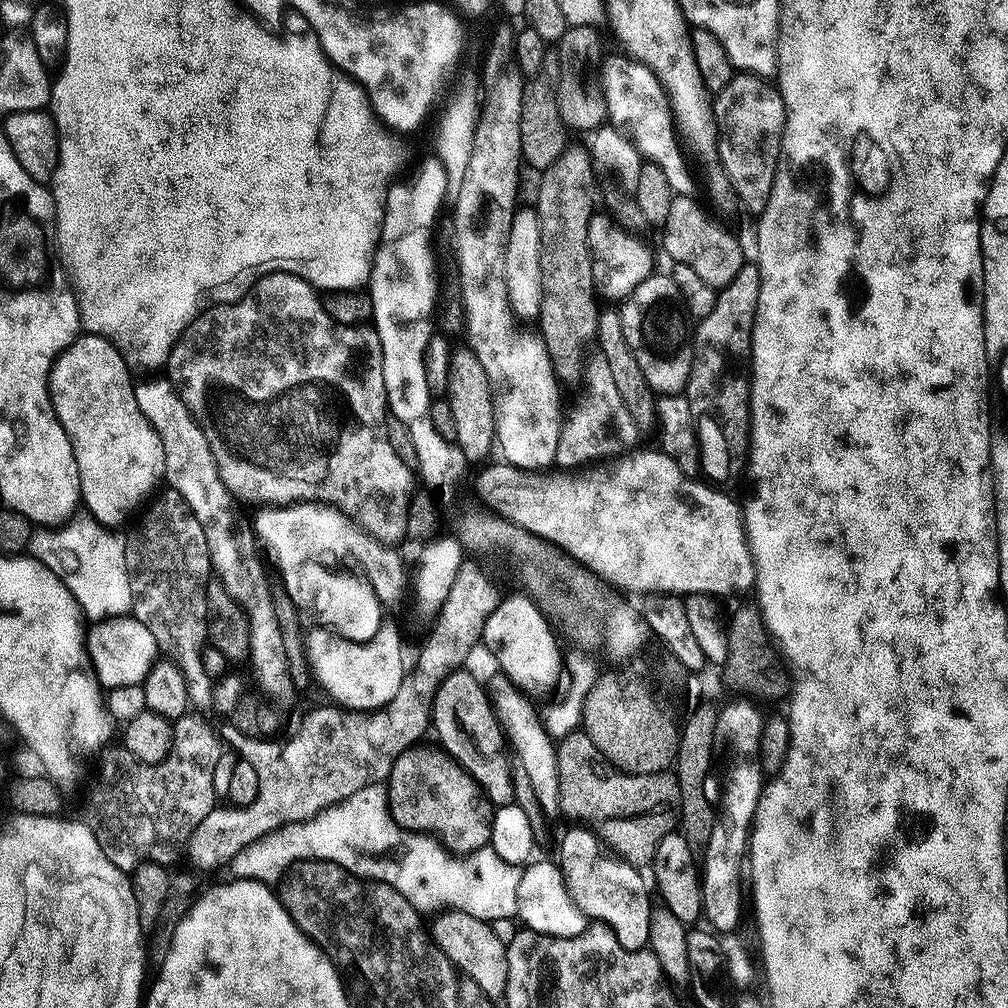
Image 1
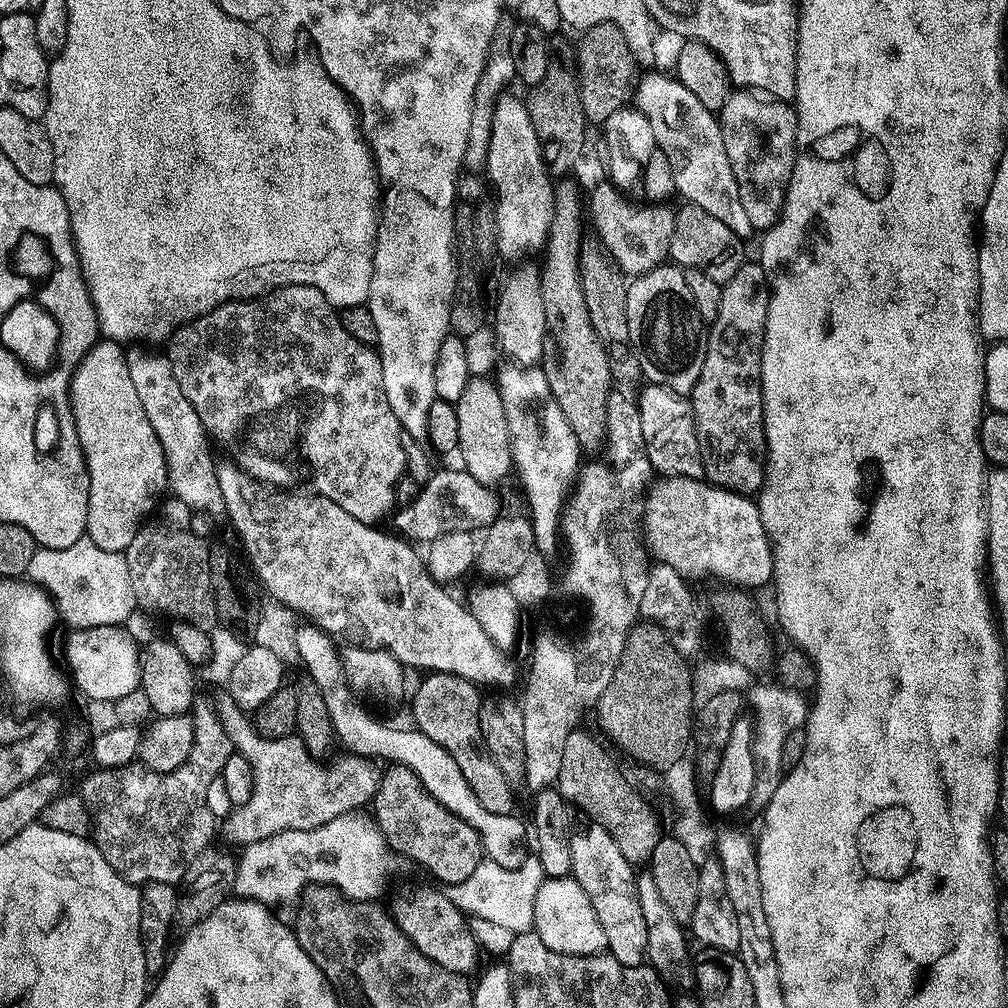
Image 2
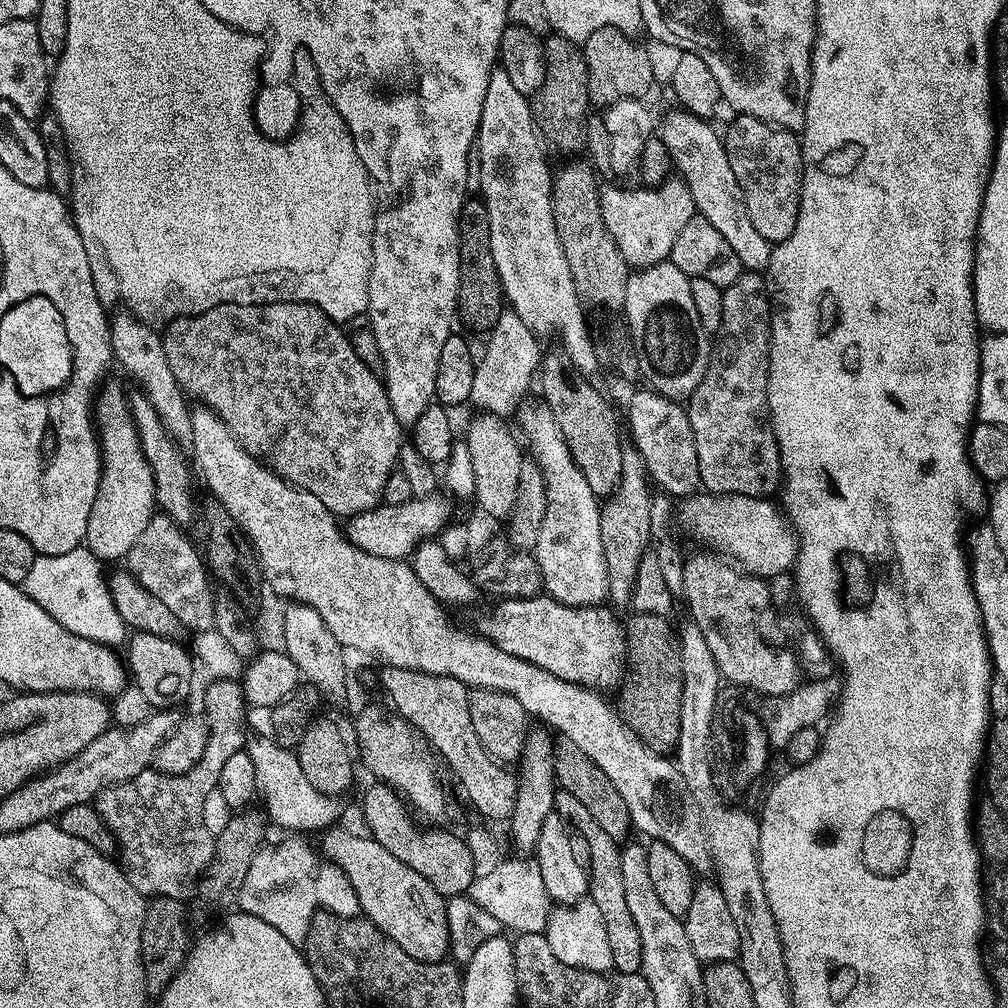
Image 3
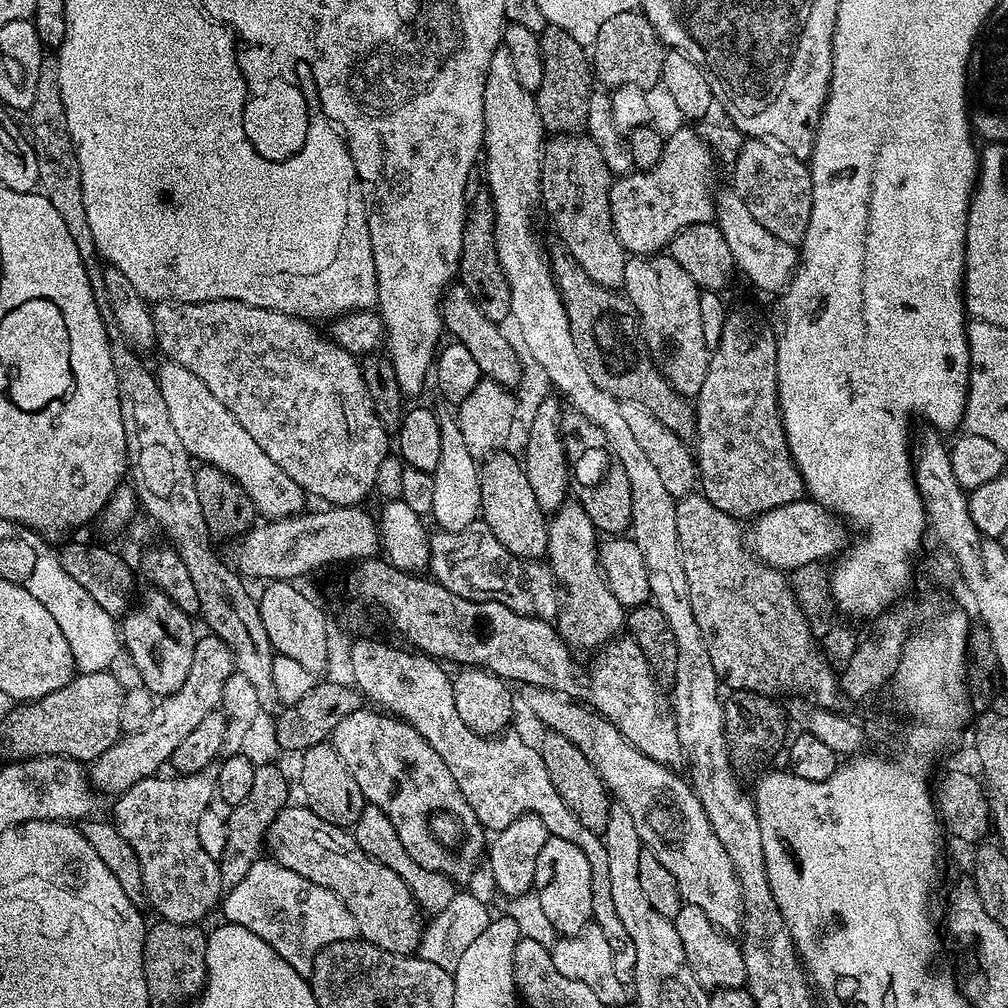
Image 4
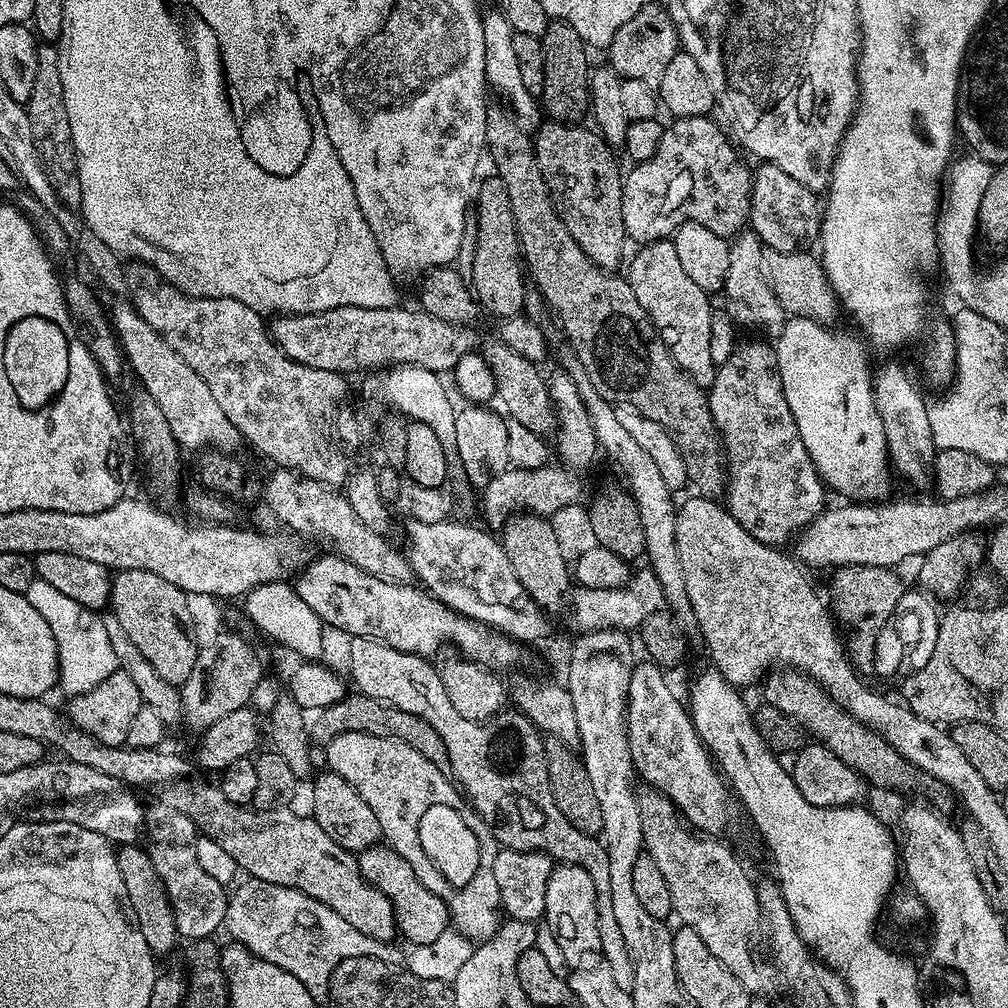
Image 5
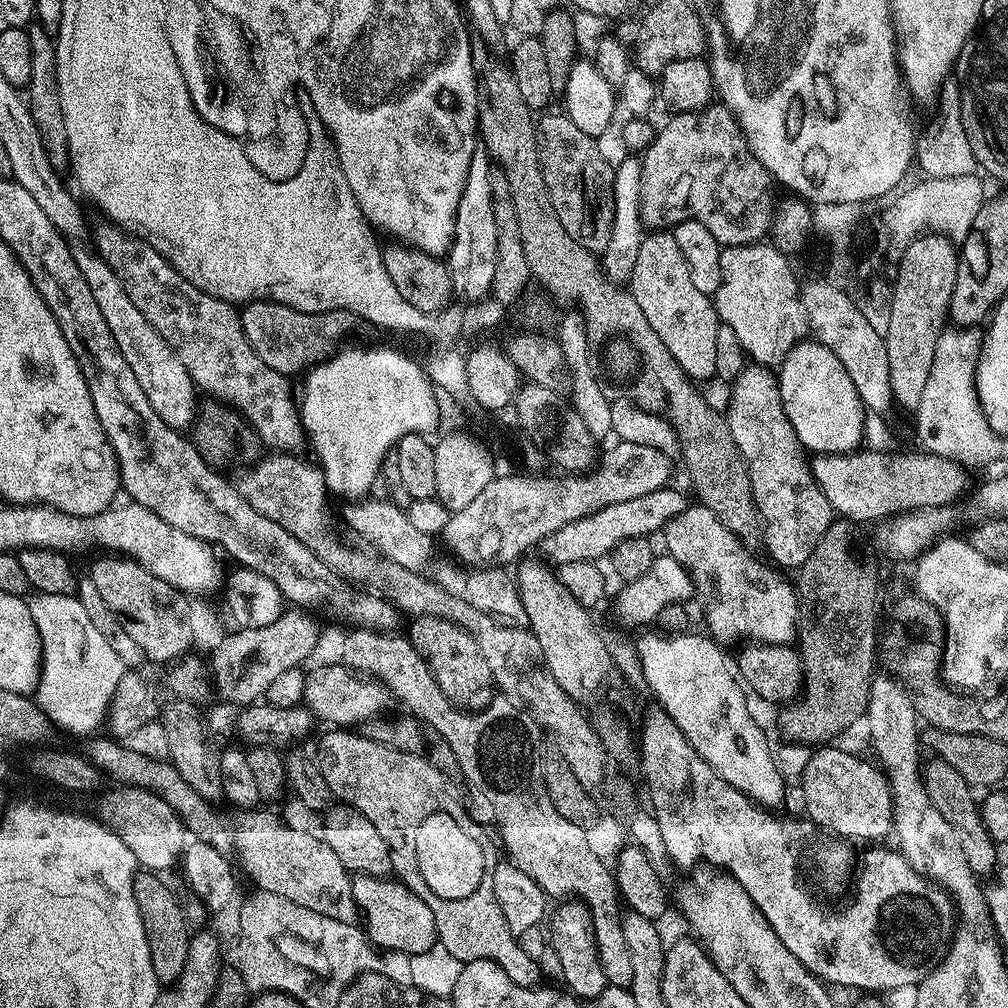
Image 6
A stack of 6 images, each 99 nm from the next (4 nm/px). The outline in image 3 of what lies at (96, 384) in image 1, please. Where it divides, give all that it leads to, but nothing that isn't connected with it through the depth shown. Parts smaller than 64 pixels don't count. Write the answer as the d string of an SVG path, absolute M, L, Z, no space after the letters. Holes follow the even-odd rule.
M105 383L99 389L98 395L95 397L97 400L94 400L94 427L100 441L102 463L98 494L94 498L94 506L90 510L90 520L86 522L86 534L84 535L86 547L102 562L108 562L108 560L123 561L130 548L134 546L134 542L138 541L142 530L145 530L157 511L154 474L142 454L140 439L132 421L132 414L128 409L129 393L124 392L124 388L120 384L107 384Z

